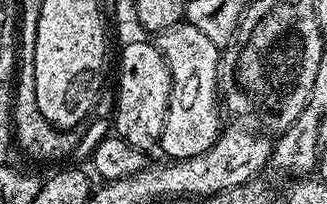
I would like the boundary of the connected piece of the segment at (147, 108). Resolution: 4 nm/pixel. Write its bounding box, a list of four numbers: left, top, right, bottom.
[114,40,172,149]

